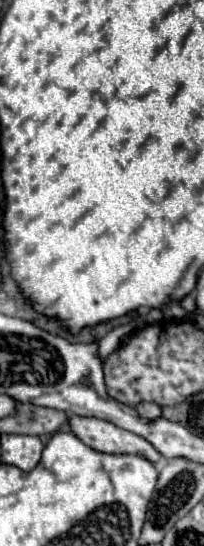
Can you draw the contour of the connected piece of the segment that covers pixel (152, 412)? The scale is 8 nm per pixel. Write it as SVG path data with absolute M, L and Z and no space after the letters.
M142 401L142 403L138 403L134 409L138 411L138 415L142 415L142 417L146 417L146 419L158 419L158 417L162 415L162 413L160 413L160 407L158 407L156 403L146 403L146 401Z

